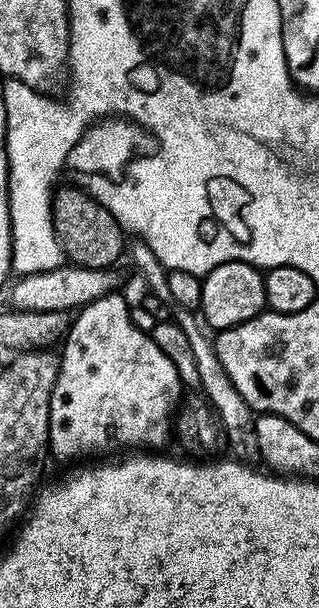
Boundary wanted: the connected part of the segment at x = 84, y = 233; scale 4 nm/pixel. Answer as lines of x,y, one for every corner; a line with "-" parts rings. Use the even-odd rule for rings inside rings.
66,186
63,188
59,187
54,193
52,197
52,221
54,222
54,228
55,228
55,234
60,242
60,248
64,252
65,259
71,264
75,266
79,266
81,268
86,269
102,269
107,270
111,269
112,267
115,267
117,264
116,262
119,260
123,250
125,253
126,250
126,244
124,248
124,239
126,239
126,233
124,229
121,227
120,223
114,218
112,214
108,210
106,210
105,207
101,206
101,204
93,199
91,195
89,195
87,192
85,192
81,187
76,186
76,188
72,186

